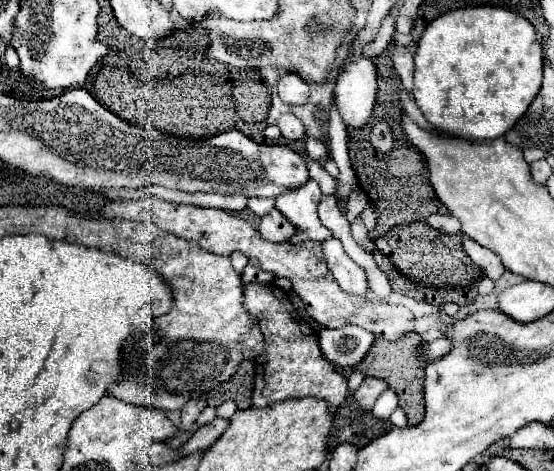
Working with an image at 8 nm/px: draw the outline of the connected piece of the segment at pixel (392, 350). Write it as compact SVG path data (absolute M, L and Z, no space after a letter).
M403 336L401 340L389 342L383 338L377 338L373 342L373 348L369 350L369 356L365 356L365 360L361 360L361 364L357 364L357 372L363 372L365 376L373 376L373 378L381 378L387 382L387 386L397 392L397 396L401 398L399 404L403 408L409 420L409 426L417 424L423 418L425 406L423 406L423 368L427 366L425 360L421 360L417 356L417 346L421 344L421 338L413 338L413 336Z

